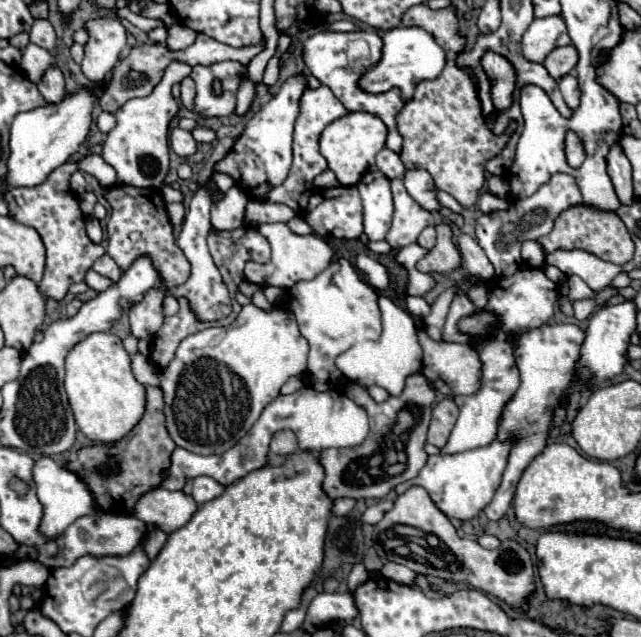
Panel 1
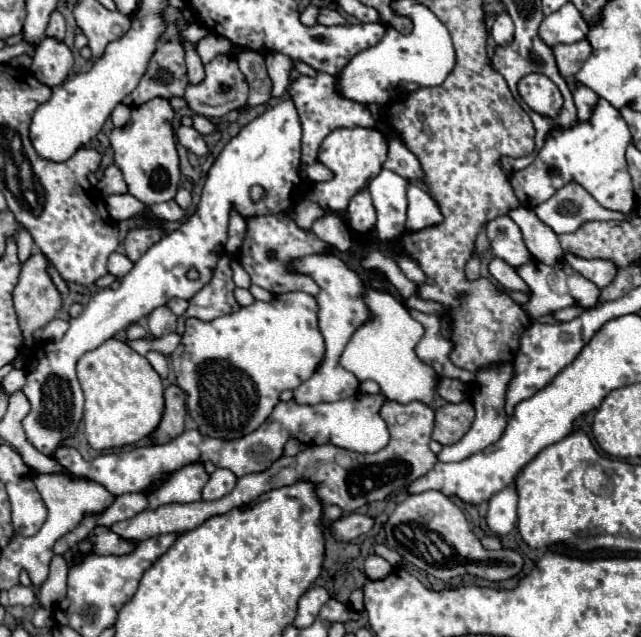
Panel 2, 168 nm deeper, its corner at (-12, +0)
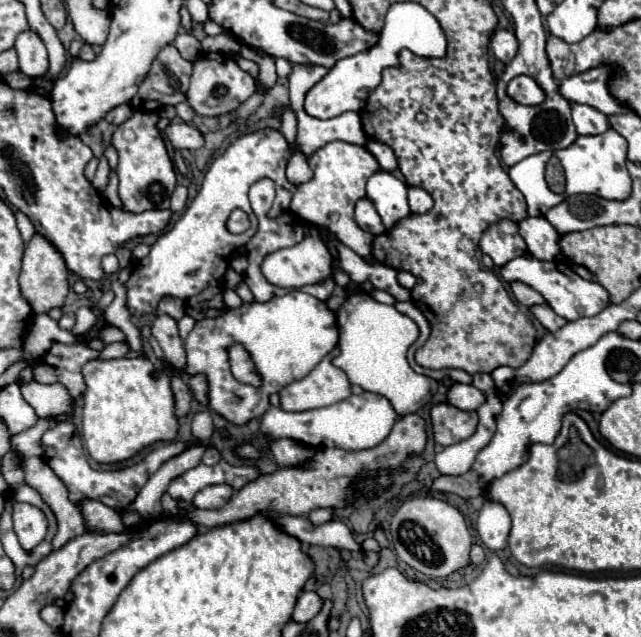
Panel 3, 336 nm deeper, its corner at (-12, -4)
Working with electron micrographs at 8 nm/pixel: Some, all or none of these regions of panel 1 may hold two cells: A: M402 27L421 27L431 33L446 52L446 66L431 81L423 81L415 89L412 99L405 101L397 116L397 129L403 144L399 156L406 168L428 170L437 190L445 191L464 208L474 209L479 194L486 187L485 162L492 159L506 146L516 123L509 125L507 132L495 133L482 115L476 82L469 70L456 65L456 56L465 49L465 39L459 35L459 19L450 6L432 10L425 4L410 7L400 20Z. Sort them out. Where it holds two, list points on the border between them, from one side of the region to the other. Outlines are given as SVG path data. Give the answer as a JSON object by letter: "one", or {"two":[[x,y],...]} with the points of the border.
{"A":"one"}

